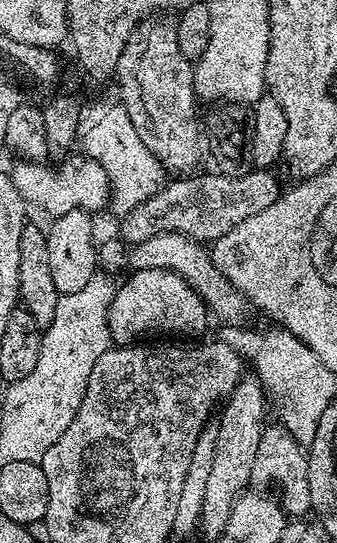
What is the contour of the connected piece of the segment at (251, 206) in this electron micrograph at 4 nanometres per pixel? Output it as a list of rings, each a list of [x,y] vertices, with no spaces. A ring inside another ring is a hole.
[[[257,168],[241,176],[188,174],[183,178],[169,179],[152,197],[147,198],[136,209],[122,216],[119,221],[121,222],[119,235],[129,245],[144,242],[146,238],[152,238],[159,232],[177,232],[197,242],[214,242],[222,238],[222,234],[230,234],[230,230],[238,226],[238,222],[246,222],[246,218],[254,218],[254,214],[262,214],[266,206],[274,206],[274,202],[282,191],[282,183],[280,184],[279,178],[274,173],[275,171],[266,168]]]

